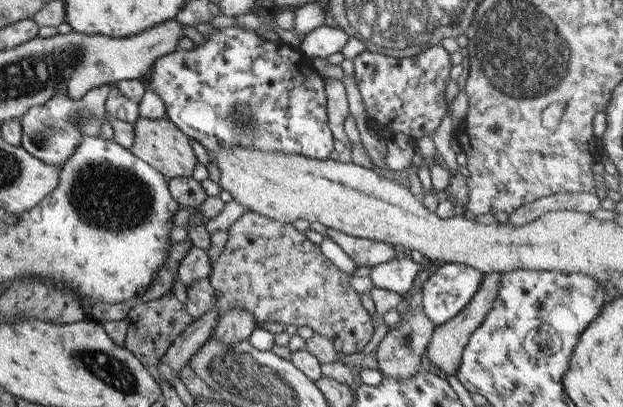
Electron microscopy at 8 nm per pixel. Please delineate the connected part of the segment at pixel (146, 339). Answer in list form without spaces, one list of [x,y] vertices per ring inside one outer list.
[[[168,292],[159,298],[135,305],[124,320],[126,321],[124,348],[144,366],[151,368],[165,354],[169,345],[185,330],[185,327],[193,321],[193,318],[186,311],[186,306],[175,300],[175,296]]]

